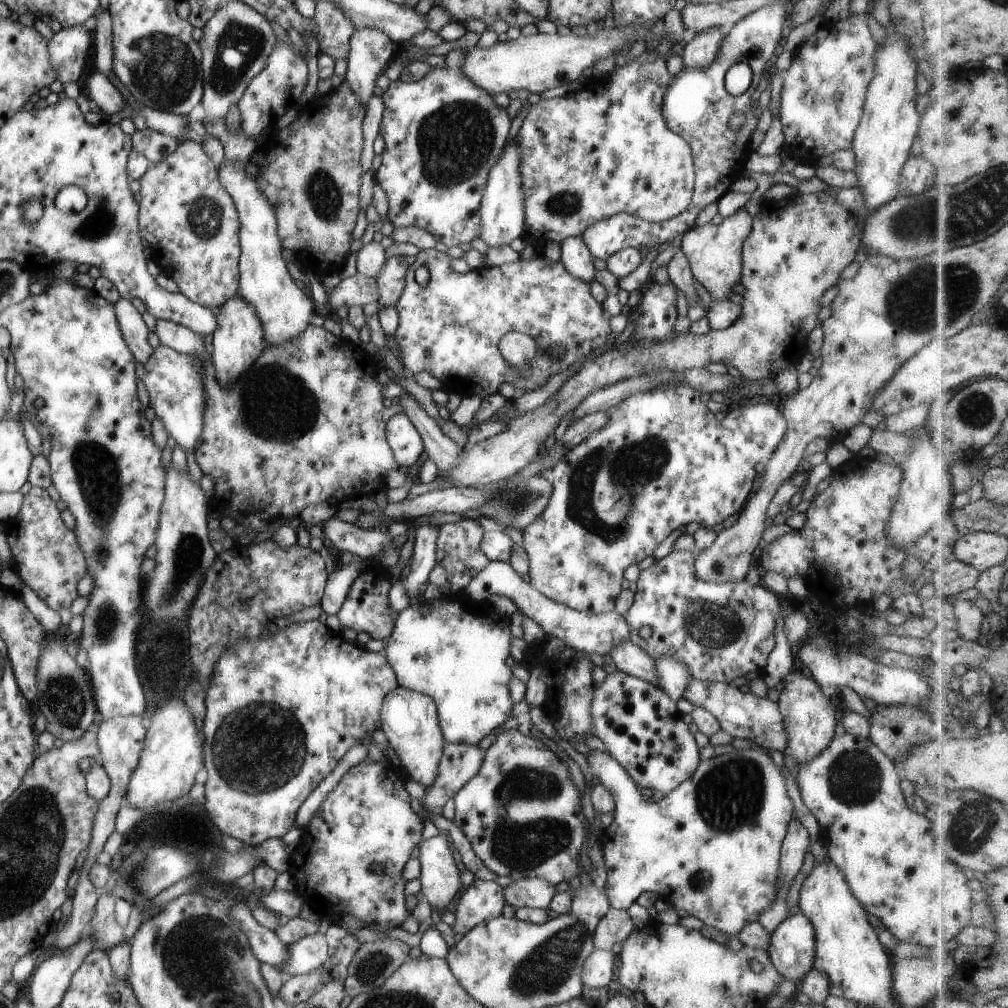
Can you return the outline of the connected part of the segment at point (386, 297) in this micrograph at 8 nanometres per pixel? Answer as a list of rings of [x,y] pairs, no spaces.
[[[398,255],[386,259],[378,273],[379,310],[382,307],[395,306],[405,287],[405,276],[409,267]]]

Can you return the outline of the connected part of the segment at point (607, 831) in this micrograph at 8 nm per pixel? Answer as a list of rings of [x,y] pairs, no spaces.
[[[752,749],[735,750],[725,755],[714,755],[709,760],[700,761],[694,774],[681,786],[666,794],[660,802],[645,799],[640,793],[641,788],[608,753],[592,750],[587,760],[595,776],[595,782],[601,783],[612,794],[615,803],[614,822],[602,830],[603,837],[601,838],[604,852],[603,868],[608,873],[605,892],[610,907],[627,910],[637,902],[637,898],[644,892],[653,891],[662,898],[669,899],[675,909],[686,910],[688,914],[700,919],[705,925],[714,927],[728,935],[739,934],[746,924],[759,920],[759,916],[774,902],[774,897],[777,896],[781,848],[787,833],[787,826],[794,818],[794,806],[785,787],[785,778],[781,776],[779,767],[773,763],[766,752]]]

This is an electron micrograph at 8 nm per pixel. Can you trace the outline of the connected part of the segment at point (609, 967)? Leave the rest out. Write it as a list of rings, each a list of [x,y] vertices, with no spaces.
[[[594,948],[583,965],[581,982],[585,991],[608,987],[614,978],[614,964],[616,955],[610,949]]]

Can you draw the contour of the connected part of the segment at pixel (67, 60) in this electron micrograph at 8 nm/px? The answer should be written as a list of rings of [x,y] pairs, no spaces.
[[[86,24],[63,28],[54,33],[48,41],[49,57],[58,73],[58,79],[64,84],[83,80],[88,50],[92,48],[92,38]]]

